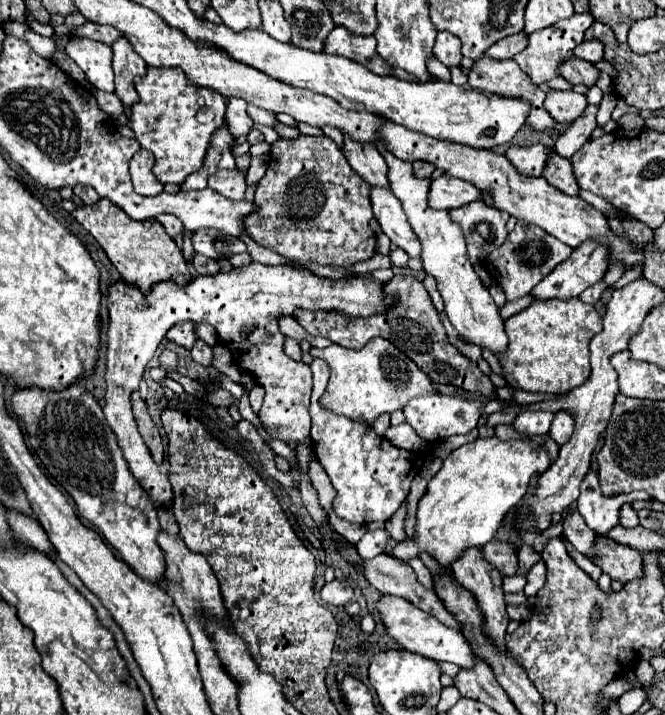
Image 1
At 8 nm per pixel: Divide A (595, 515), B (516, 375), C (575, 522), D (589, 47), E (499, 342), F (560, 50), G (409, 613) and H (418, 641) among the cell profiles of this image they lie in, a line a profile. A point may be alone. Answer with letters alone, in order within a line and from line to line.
A
B
C
D
E
F
G H

